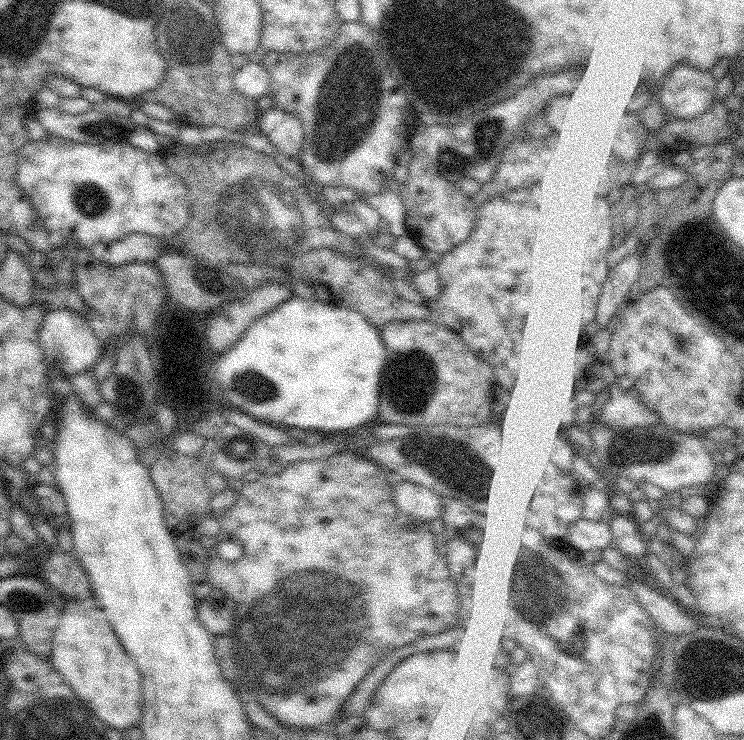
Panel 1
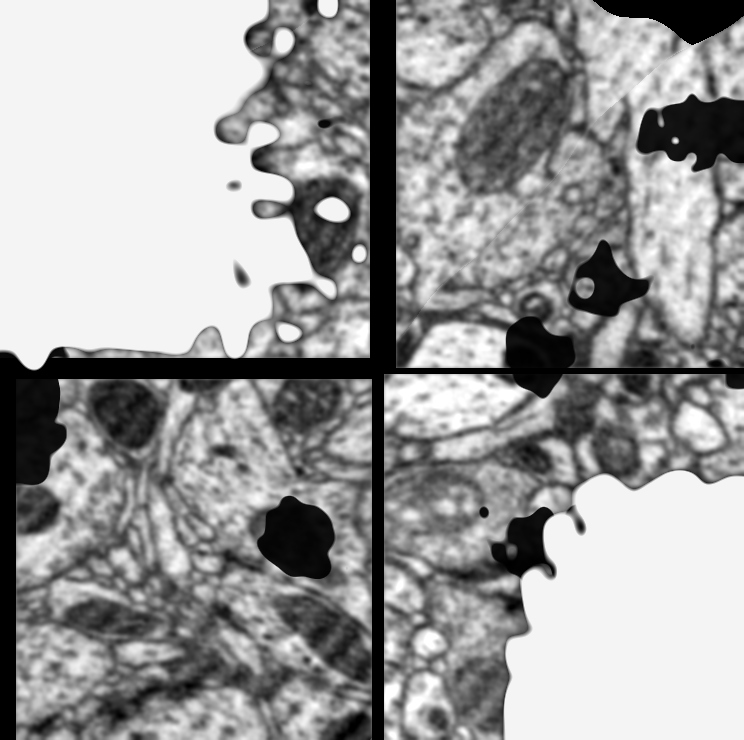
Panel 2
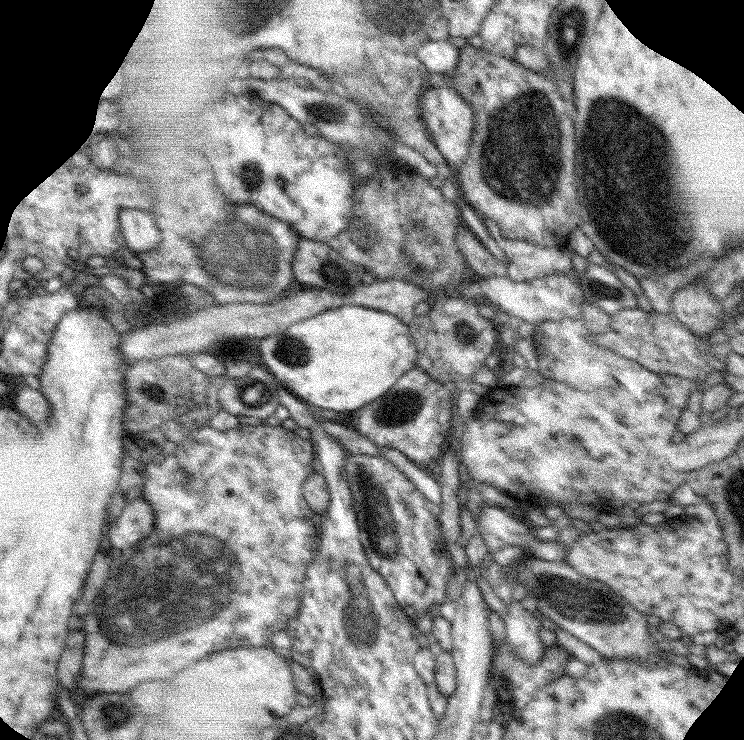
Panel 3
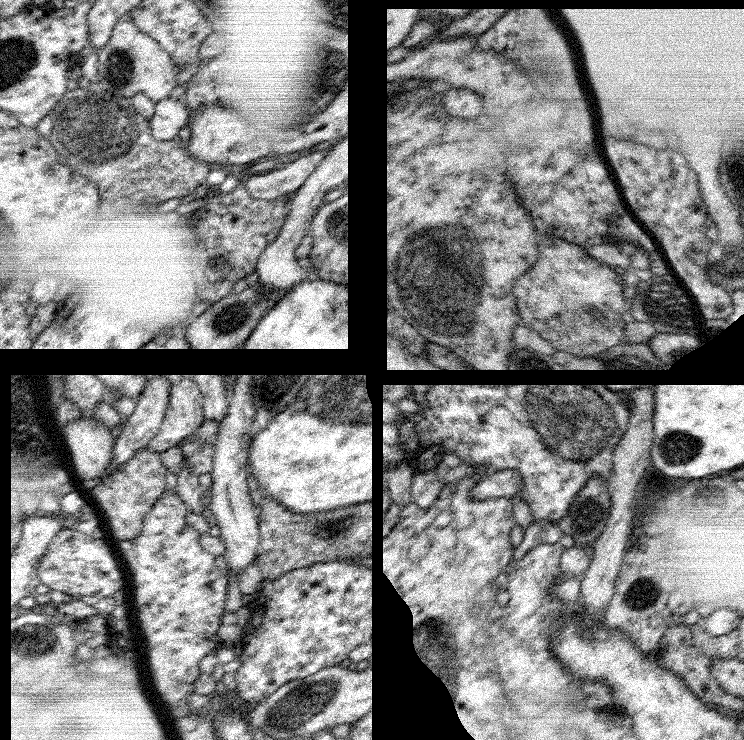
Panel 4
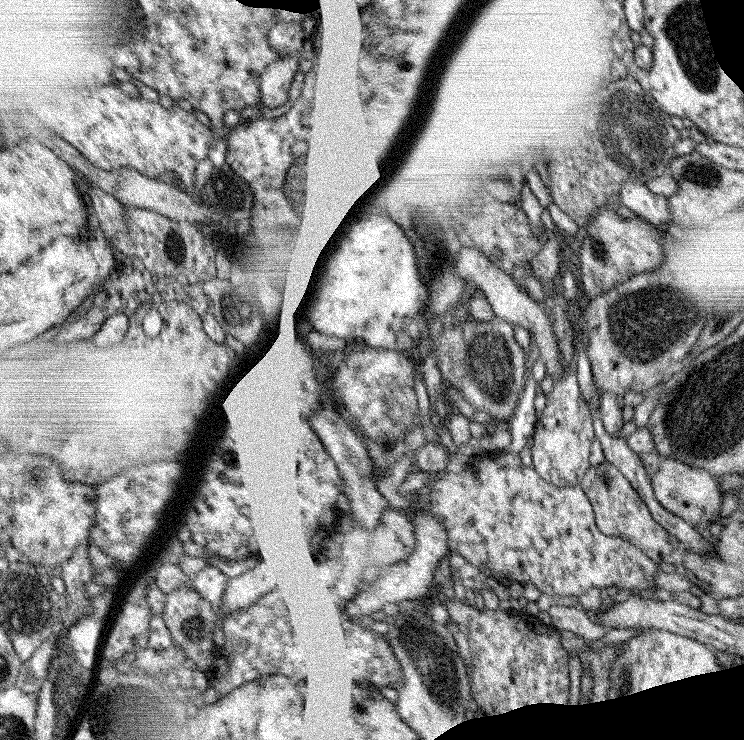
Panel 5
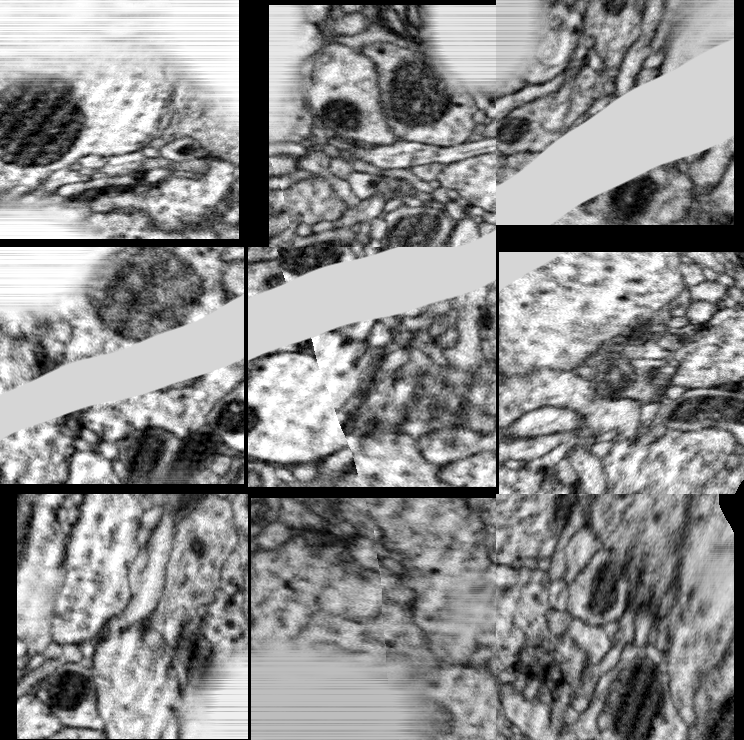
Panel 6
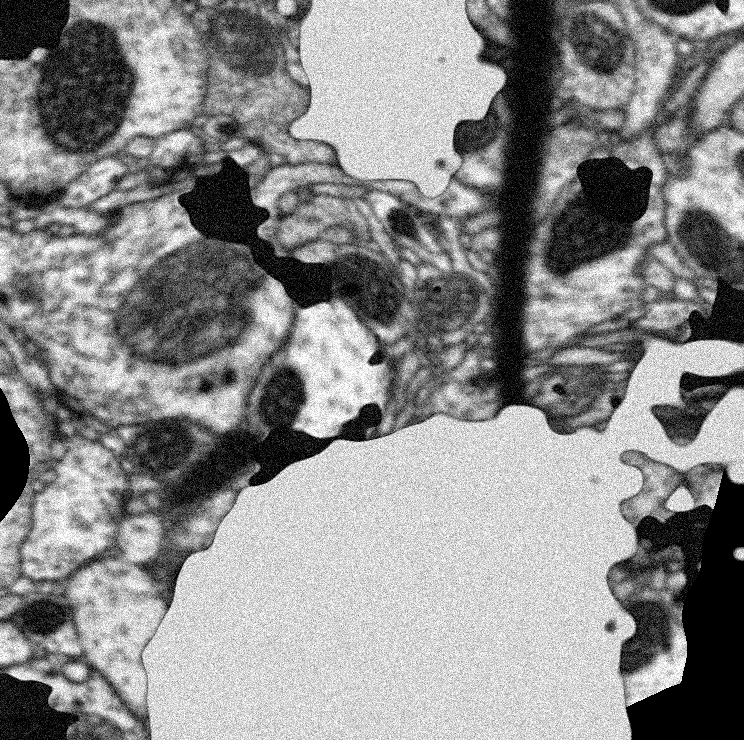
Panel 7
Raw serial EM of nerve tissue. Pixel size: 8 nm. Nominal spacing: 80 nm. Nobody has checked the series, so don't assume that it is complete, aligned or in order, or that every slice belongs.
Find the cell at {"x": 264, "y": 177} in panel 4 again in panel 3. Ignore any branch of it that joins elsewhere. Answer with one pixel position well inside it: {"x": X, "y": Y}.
{"x": 480, "y": 261}

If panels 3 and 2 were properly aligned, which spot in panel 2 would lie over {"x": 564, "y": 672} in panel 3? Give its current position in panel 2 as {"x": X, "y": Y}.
{"x": 90, "y": 552}

